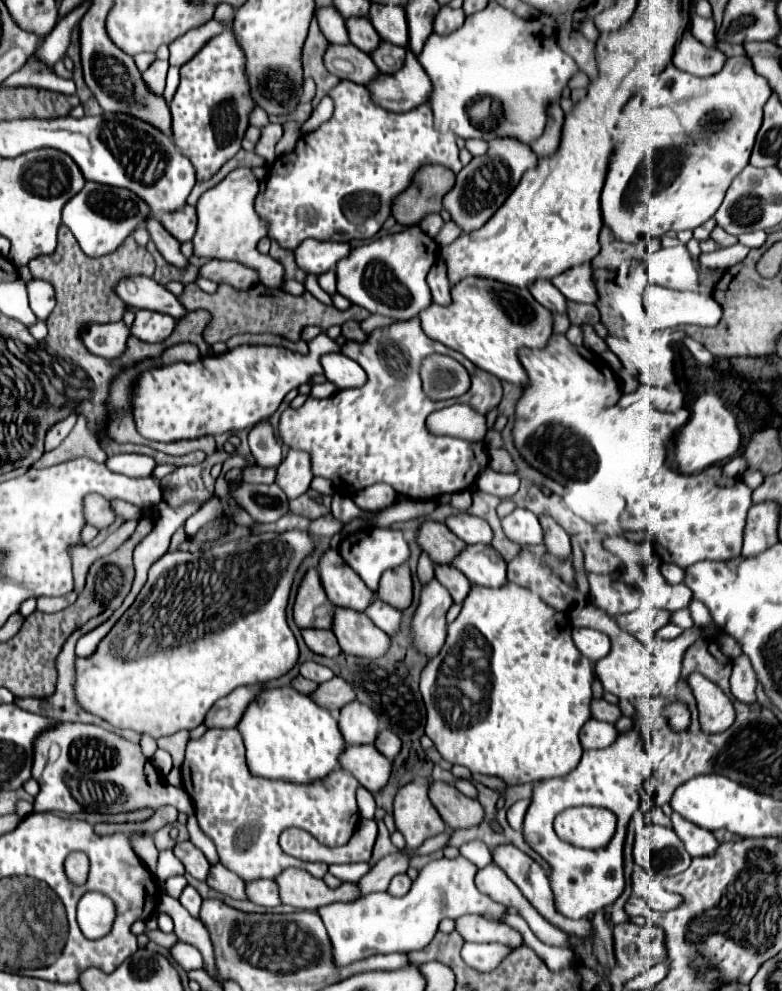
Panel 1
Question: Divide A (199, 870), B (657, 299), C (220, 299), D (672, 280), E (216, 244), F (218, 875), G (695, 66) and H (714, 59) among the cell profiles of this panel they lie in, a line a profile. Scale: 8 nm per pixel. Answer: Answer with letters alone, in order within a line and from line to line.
A
B
C
D
E
F
G H

